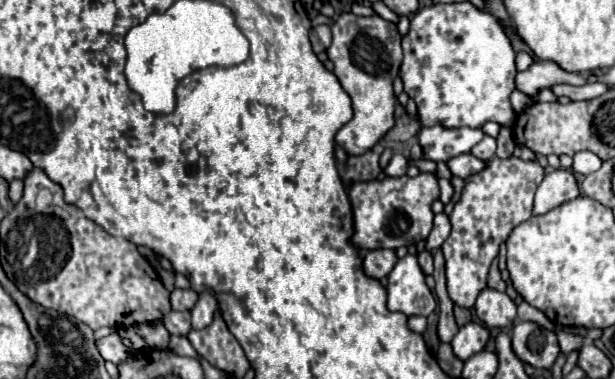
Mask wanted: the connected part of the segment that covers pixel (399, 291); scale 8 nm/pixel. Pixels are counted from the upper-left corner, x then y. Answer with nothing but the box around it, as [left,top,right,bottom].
[388,254,436,316]

